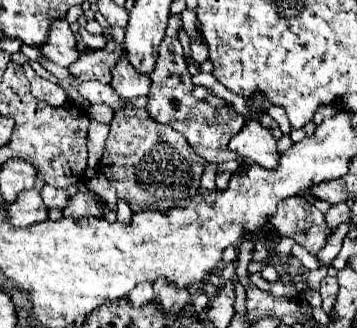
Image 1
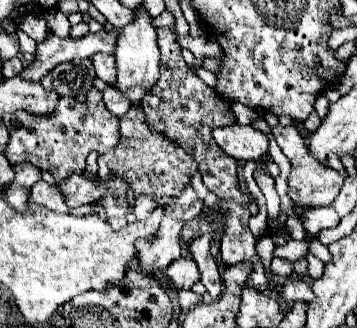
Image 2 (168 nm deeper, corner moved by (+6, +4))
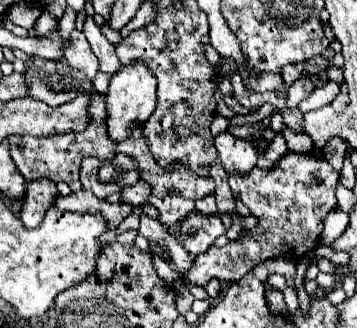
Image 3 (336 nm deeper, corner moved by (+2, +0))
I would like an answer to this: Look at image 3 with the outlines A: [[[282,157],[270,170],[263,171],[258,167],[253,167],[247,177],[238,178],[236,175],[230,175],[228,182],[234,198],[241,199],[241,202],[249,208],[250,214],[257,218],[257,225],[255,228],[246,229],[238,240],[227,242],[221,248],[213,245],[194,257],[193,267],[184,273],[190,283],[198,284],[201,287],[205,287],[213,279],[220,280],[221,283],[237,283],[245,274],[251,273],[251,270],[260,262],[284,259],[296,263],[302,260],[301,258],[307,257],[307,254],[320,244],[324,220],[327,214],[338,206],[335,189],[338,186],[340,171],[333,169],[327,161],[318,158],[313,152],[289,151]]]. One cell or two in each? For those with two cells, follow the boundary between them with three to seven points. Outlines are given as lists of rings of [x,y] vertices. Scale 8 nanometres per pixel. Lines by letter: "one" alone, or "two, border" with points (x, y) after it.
A: one

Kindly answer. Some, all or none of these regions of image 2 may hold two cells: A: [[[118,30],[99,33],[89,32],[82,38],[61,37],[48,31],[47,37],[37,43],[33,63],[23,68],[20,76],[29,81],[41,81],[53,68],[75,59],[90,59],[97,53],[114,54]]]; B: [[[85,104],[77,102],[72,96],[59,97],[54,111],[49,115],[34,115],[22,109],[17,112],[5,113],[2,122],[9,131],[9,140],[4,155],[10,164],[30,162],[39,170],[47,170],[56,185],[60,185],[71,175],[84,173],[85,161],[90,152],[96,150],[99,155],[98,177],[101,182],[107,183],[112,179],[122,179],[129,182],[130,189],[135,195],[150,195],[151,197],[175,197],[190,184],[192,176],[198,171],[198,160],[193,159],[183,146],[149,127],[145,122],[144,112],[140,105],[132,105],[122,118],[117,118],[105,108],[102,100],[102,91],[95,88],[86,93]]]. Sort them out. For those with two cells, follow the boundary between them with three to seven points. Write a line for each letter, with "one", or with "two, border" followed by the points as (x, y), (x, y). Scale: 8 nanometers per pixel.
A: one
B: two, border (119, 118), (118, 141), (111, 149), (104, 151), (100, 155)

